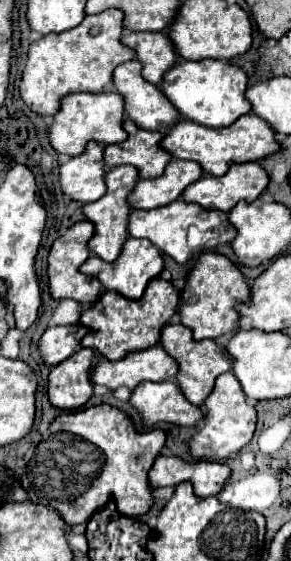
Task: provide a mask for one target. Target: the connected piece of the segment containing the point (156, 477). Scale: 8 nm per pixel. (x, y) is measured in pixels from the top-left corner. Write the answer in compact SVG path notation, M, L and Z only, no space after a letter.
M159 456L149 470L149 482L153 488L191 482L195 494L201 498L217 496L229 478L231 478L231 468L227 464L209 460L185 462L177 456Z

